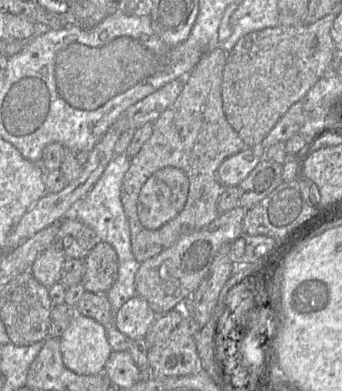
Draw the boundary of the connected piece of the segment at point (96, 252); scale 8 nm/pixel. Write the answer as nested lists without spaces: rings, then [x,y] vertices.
[[[98,241],[84,259],[81,283],[87,292],[106,294],[118,277],[118,256],[113,247]]]

